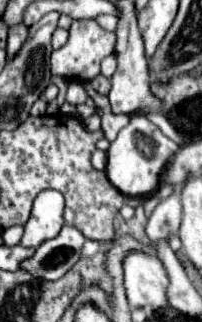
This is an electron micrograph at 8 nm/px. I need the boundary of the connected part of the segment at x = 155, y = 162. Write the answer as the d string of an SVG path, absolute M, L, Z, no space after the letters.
M135 113L127 127L123 127L117 139L111 143L107 151L107 177L109 181L123 193L131 197L149 195L159 187L161 171L169 165L179 145L165 137L157 125L153 125L145 115Z

